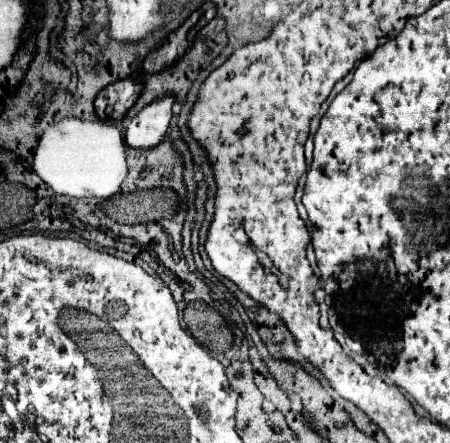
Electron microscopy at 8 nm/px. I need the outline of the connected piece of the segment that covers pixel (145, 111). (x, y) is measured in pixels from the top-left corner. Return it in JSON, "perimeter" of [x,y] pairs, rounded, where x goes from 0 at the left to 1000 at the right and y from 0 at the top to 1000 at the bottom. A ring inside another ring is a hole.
{"perimeter":[[[369,217],[316,244],[284,275],[280,325],[289,334],[311,334],[311,339],[347,334],[373,298],[373,280],[382,266],[382,235],[387,235],[387,221]]]}

